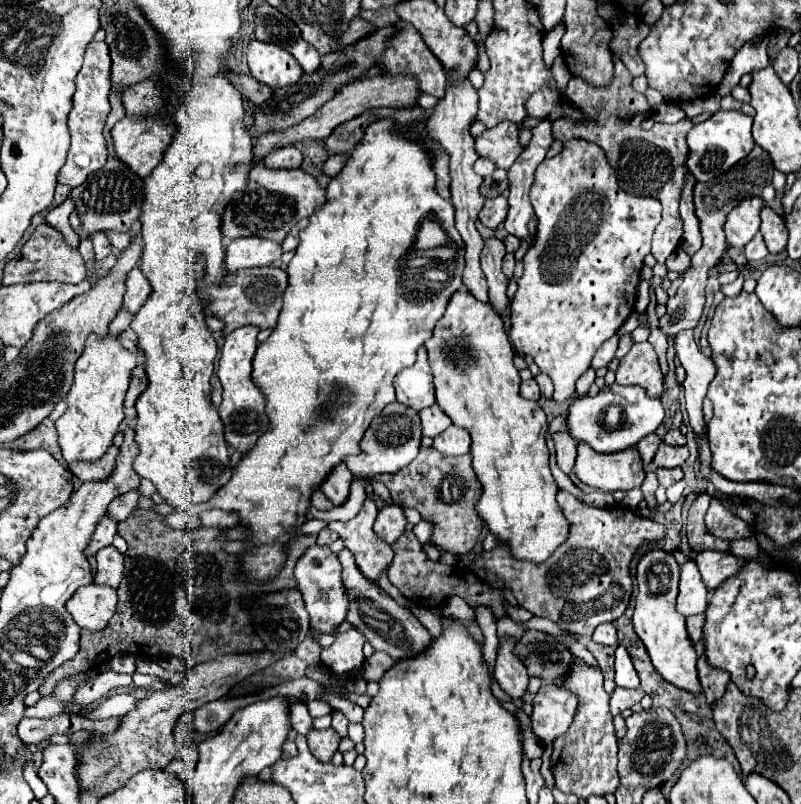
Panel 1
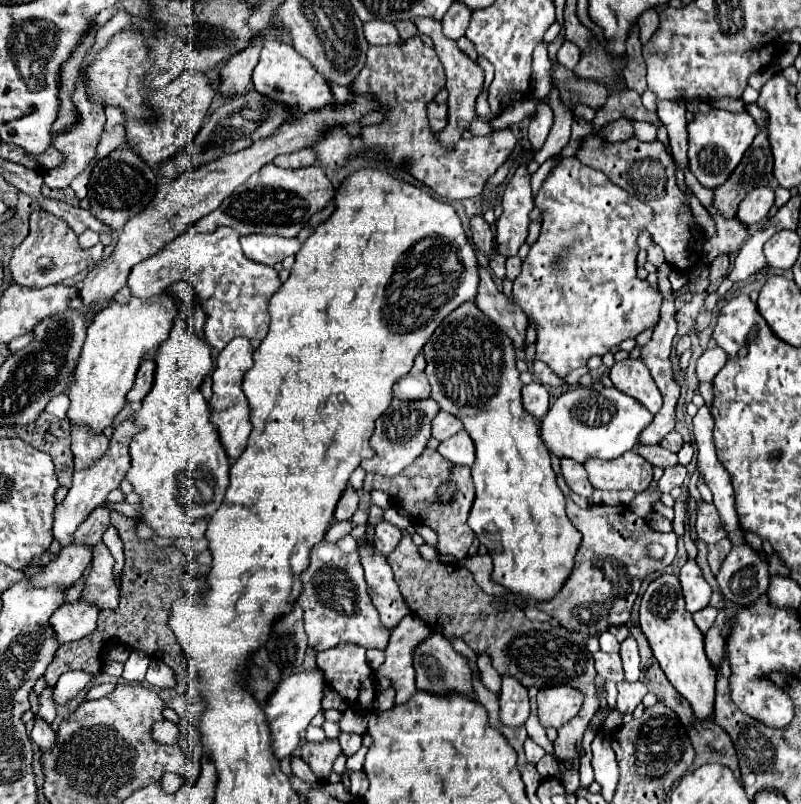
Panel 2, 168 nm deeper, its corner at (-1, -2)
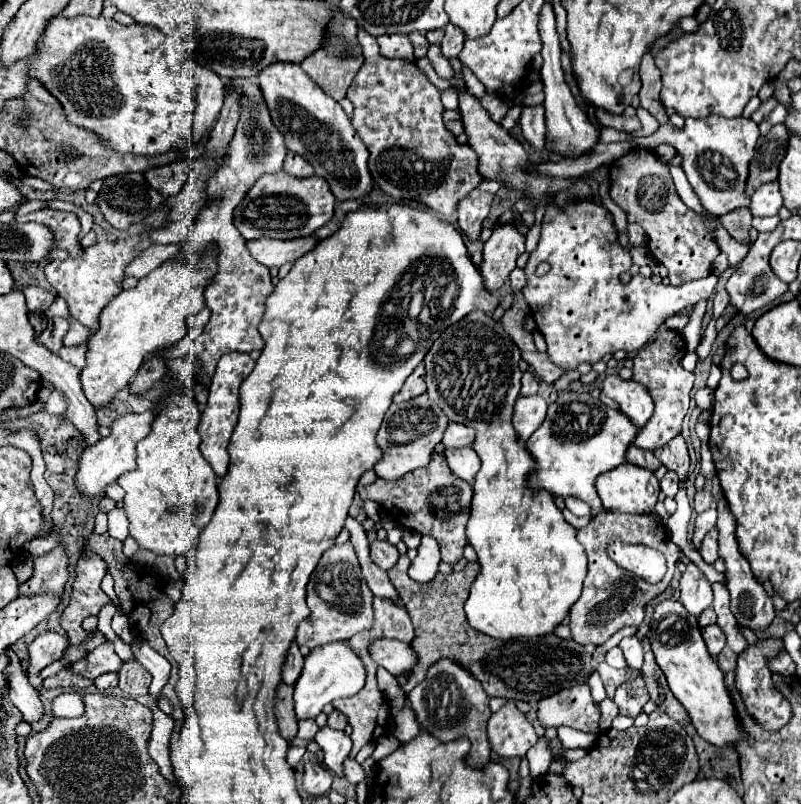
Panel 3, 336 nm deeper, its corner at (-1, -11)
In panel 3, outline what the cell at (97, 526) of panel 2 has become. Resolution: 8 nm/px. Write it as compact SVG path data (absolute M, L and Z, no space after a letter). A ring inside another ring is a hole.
M55 547L53 551L49 551L43 557L35 557L33 559L33 577L29 581L25 581L19 587L19 595L43 595L43 593L51 593L51 595L63 595L63 585L67 583L67 555L61 547Z

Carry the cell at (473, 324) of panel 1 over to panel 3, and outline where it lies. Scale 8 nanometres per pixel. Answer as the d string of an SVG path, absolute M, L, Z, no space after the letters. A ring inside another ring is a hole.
M471 311L465 319L461 319L461 323L447 327L423 361L429 399L433 399L451 421L469 425L477 431L473 449L481 459L481 469L473 483L467 541L475 549L481 569L465 603L465 613L473 629L493 639L543 637L551 633L557 625L561 625L573 603L579 599L581 585L587 575L587 555L583 545L577 541L577 529L563 519L553 495L547 491L529 491L527 487L529 471L533 471L535 461L525 445L519 443L511 427L513 407L521 389L519 361L519 347L505 333L501 323L483 311Z

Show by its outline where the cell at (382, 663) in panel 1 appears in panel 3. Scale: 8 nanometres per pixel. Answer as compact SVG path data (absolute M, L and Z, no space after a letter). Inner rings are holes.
M405 707L401 711L393 709L393 723L395 723L395 737L401 743L411 741L419 733L419 723L415 721L415 713L411 707Z

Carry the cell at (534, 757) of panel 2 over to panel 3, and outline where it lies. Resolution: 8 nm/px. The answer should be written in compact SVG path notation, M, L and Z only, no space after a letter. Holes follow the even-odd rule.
M539 737L539 743L533 749L529 749L525 757L529 763L531 777L545 775L549 771L549 765L551 765L551 741L545 737Z

